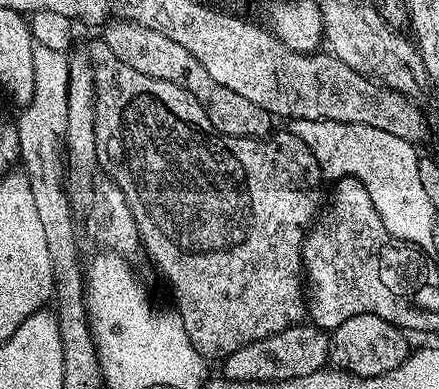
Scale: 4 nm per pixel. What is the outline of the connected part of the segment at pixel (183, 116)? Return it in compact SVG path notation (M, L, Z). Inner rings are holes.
M97 40L93 47L88 47L87 53L89 61L93 64L95 84L97 161L103 170L105 166L106 172L113 177L110 178L112 185L123 192L131 208L131 216L135 216L144 253L149 253L150 260L157 265L158 272L165 277L165 282L173 293L172 305L183 320L183 328L187 328L187 336L193 347L204 354L206 359L224 360L231 352L255 340L275 336L275 332L283 332L283 328L298 325L307 314L307 298L303 293L301 245L305 243L306 233L313 225L323 202L323 194L321 198L323 175L311 148L307 148L307 144L303 144L303 140L299 140L291 132L274 133L266 139L236 138L230 134L222 134L211 124L207 112L201 107L201 101L191 96L191 92L179 88L179 84L171 84L167 80L155 80L151 76L143 76L143 72L135 72L135 68L123 64L123 60L119 60L119 56L115 56L115 52L111 52L111 48L107 48L103 40Z

